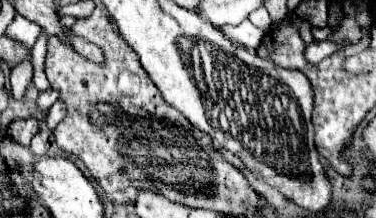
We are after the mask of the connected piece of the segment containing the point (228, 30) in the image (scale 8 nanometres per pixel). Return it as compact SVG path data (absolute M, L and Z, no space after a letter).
M243 20L239 26L223 26L219 30L227 40L231 38L231 42L237 48L249 48L249 50L257 50L257 46L261 46L261 40L265 36L265 32L253 26L249 20Z

